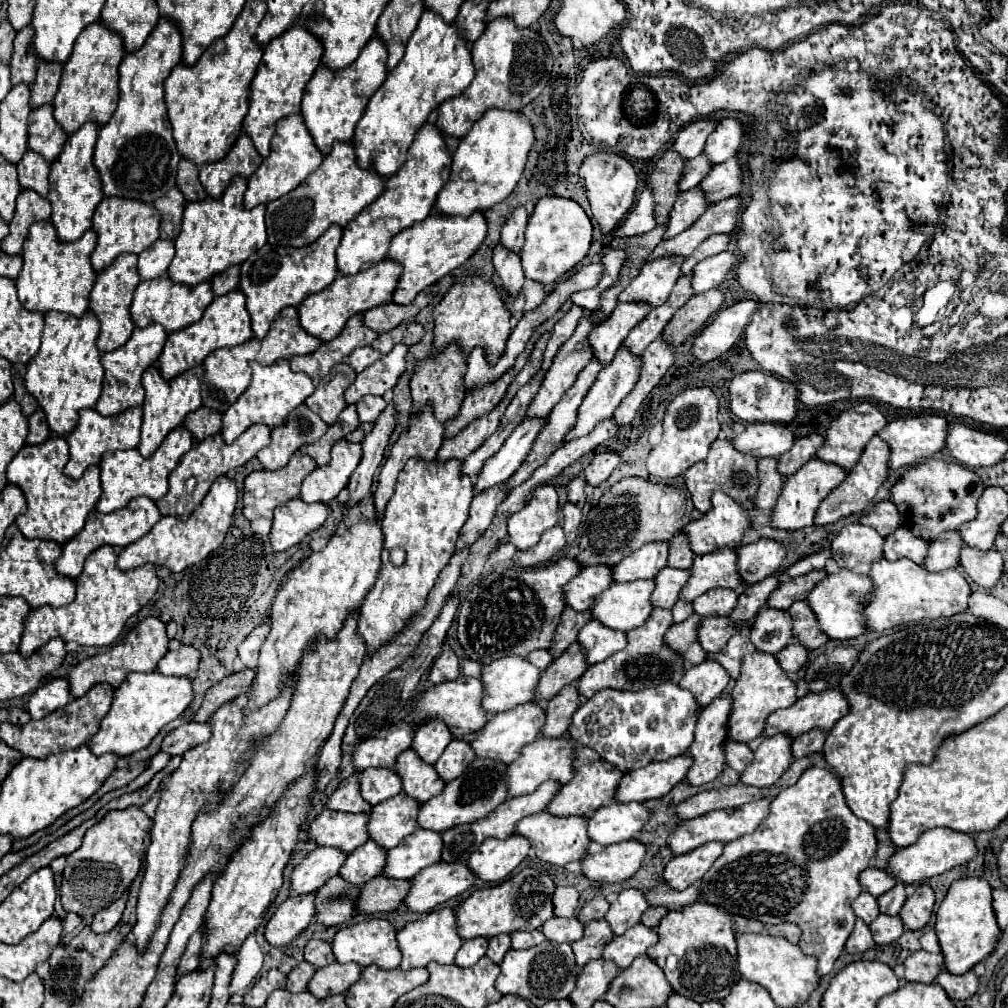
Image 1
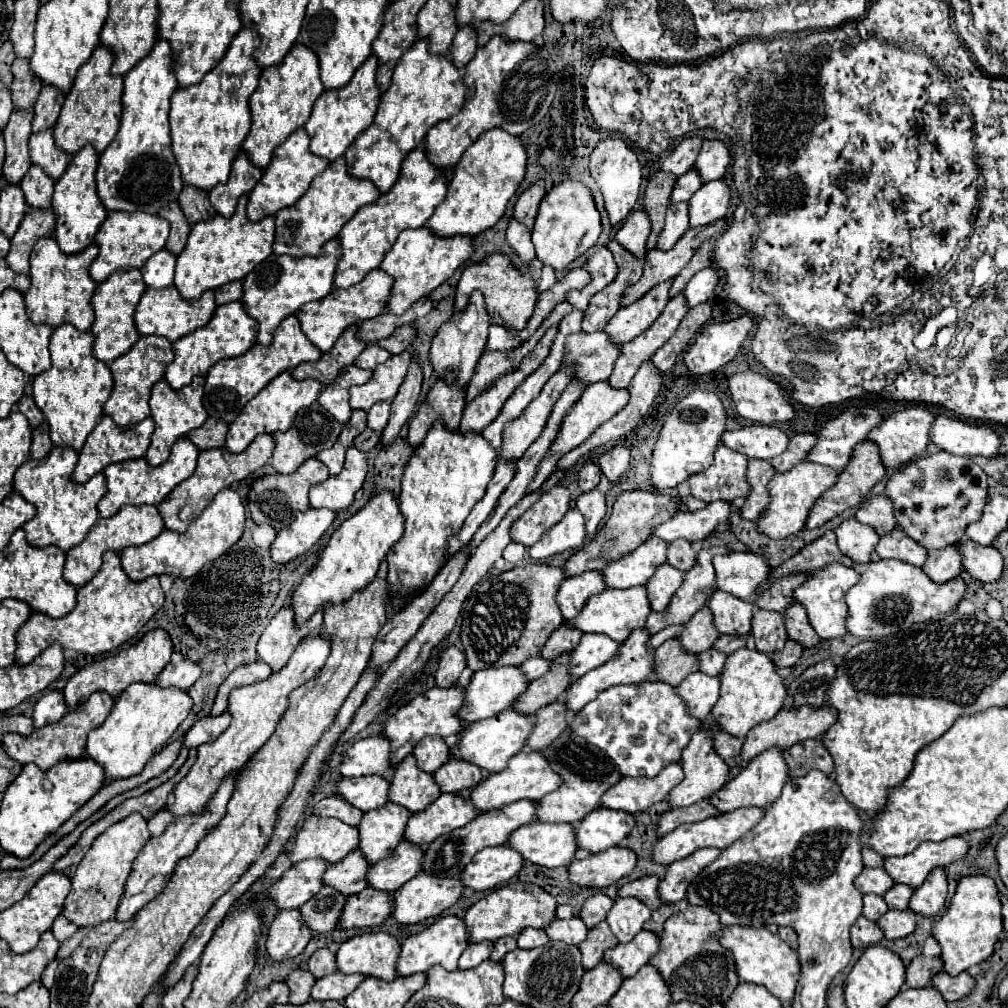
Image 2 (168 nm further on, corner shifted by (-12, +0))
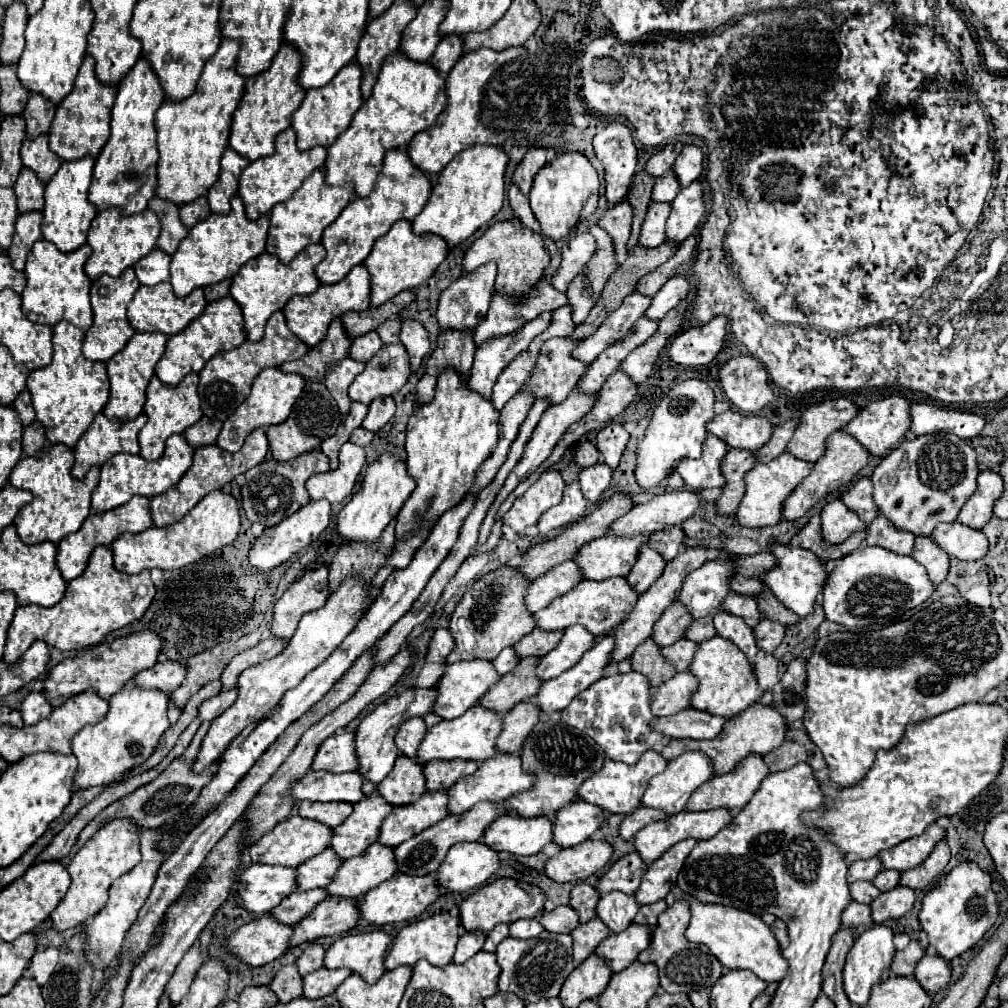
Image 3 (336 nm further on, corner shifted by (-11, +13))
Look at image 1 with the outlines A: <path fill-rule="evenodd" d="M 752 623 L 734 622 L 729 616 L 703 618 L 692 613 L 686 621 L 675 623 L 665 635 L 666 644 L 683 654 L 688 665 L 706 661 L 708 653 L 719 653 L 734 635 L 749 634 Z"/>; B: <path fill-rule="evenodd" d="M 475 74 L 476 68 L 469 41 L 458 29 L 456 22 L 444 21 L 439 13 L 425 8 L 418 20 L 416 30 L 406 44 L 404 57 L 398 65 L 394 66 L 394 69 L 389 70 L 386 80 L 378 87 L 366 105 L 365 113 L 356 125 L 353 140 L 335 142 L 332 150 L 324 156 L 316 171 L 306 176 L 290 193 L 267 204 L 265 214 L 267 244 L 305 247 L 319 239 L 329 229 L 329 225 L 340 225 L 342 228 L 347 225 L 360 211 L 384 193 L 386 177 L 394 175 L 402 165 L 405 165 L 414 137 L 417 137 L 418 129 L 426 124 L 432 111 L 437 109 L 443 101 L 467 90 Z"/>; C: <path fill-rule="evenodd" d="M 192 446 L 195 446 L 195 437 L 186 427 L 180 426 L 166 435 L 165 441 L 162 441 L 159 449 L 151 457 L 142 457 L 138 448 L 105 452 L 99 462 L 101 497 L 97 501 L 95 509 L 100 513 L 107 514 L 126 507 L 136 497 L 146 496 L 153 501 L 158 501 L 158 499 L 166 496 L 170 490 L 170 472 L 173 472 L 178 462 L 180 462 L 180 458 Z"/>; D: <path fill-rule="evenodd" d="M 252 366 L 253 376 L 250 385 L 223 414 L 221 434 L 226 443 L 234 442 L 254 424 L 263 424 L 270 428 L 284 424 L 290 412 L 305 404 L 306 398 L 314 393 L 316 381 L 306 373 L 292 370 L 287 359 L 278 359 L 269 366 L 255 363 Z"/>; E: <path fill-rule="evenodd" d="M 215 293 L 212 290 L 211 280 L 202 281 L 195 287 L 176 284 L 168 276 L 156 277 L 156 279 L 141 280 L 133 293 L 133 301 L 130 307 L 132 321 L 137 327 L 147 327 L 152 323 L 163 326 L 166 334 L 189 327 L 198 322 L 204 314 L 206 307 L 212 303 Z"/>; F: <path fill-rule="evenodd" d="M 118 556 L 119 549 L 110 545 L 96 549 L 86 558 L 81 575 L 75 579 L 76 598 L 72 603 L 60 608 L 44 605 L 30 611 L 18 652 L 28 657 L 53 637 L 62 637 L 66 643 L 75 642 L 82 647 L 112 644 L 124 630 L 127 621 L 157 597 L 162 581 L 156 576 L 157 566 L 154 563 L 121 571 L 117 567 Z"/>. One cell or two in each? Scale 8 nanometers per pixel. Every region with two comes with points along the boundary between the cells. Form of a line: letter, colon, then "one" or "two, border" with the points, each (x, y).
A: two, border (703, 618), (699, 622), (697, 629), (697, 640), (708, 652)
B: two, border (353, 140), (355, 161), (363, 167), (371, 165), (385, 177)
C: one
D: one
E: one
F: one

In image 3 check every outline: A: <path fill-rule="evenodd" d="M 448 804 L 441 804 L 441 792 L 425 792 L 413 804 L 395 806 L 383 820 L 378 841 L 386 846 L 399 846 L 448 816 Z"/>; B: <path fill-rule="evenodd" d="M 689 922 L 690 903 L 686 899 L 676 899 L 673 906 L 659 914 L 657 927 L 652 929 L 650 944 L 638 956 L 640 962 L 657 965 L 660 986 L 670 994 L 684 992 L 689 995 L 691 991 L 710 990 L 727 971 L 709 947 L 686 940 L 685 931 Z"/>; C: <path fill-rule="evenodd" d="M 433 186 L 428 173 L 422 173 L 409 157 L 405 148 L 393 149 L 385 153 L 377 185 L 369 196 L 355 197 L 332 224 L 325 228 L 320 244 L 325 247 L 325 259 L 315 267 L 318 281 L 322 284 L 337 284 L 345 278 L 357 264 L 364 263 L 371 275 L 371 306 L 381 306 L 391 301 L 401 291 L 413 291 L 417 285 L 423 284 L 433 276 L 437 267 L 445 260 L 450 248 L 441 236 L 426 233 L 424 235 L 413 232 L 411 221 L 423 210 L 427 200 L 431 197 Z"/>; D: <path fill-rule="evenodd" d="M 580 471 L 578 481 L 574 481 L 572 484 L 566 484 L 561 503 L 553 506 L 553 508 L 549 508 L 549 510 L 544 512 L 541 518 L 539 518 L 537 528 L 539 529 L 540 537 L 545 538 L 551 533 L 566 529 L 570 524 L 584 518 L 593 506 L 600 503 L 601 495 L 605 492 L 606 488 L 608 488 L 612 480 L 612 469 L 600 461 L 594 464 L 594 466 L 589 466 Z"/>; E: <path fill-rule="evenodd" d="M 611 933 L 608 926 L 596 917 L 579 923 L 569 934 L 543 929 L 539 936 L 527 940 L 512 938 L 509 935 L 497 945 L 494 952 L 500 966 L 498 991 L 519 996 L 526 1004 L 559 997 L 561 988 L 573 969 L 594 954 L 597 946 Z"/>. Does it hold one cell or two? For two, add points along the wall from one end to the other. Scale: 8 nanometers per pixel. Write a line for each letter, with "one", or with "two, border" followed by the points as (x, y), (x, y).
A: one
B: one
C: two, border (410, 221), (406, 219), (396, 221), (373, 243), (363, 260), (364, 262)
D: two, border (578, 481), (577, 483), (582, 495), (592, 506)
E: two, border (570, 933), (573, 941), (572, 960), (575, 966)

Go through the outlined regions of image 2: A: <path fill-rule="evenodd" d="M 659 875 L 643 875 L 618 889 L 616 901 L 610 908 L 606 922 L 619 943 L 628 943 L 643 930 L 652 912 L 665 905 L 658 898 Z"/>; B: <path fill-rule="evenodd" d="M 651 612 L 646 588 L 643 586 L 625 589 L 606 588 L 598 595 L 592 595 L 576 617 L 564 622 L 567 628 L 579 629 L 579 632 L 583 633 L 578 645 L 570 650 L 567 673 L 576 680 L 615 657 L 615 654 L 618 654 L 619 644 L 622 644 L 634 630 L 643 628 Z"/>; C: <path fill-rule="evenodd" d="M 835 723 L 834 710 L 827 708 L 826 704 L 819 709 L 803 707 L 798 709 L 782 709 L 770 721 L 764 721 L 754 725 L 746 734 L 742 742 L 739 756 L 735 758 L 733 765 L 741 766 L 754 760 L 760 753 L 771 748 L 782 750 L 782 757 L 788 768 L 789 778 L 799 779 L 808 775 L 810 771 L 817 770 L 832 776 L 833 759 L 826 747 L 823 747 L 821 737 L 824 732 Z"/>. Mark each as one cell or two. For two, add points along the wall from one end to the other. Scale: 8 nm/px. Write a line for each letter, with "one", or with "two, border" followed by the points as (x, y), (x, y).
A: two, border (619, 898), (627, 896), (638, 898), (652, 911)
B: two, border (583, 634), (599, 632), (605, 634), (618, 644)
C: two, border (820, 740), (818, 738), (806, 738), (793, 744), (783, 752)

